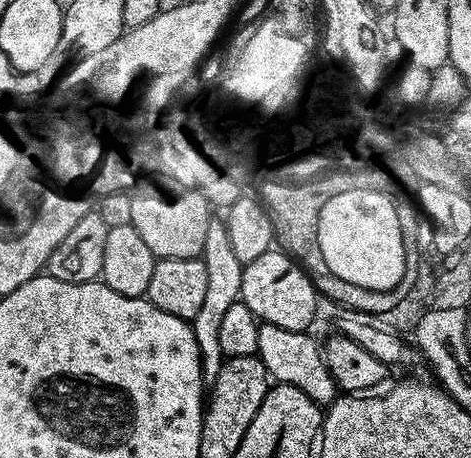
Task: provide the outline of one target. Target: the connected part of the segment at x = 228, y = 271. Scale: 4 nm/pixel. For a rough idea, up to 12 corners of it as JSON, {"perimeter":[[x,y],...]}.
{"perimeter":[[209,221],[203,260],[206,296],[190,319],[202,374],[218,376],[218,331],[240,301],[245,263],[223,221]]}

